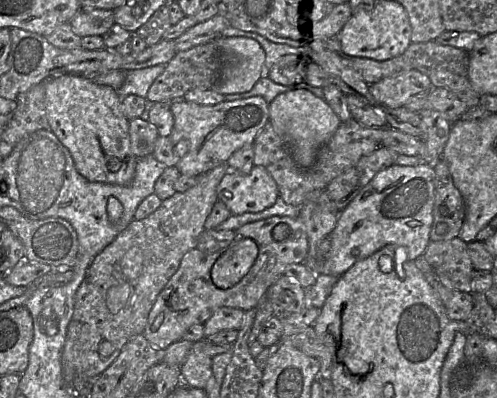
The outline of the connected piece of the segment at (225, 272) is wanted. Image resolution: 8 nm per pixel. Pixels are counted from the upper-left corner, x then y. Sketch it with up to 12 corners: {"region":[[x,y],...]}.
{"region":[[241,239],[215,261],[210,271],[220,289],[247,274],[256,242]]}

